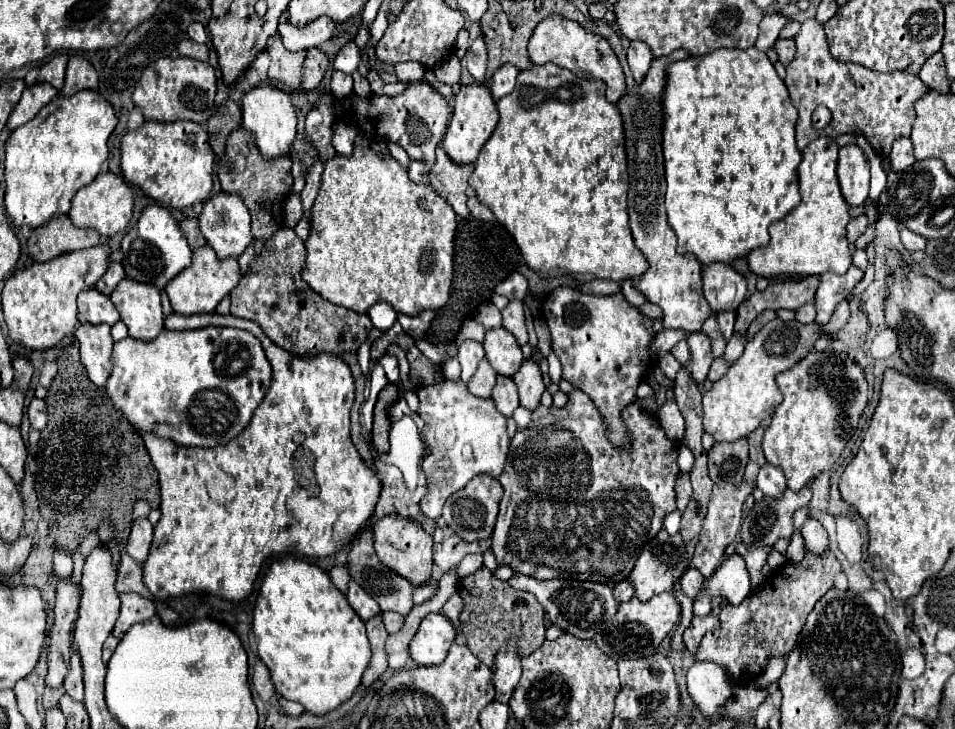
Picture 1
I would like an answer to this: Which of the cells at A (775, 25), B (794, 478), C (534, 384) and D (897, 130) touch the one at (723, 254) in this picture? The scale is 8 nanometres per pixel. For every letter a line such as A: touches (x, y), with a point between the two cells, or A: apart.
A: touches (759, 50)
B: apart
C: apart
D: touches (797, 114)

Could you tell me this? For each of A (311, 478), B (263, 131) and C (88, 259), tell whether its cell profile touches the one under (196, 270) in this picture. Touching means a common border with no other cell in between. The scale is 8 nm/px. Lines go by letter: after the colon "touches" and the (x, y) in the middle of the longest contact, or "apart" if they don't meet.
A: touches (192, 314)
B: apart
C: apart

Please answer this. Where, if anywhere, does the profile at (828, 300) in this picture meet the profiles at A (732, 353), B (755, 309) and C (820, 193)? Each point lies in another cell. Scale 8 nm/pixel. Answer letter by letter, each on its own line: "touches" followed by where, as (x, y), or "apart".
A: apart
B: touches (816, 288)
C: touches (836, 272)

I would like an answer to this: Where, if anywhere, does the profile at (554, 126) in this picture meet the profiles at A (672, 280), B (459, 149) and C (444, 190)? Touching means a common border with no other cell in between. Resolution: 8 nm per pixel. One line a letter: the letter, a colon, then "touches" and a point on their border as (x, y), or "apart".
A: touches (627, 193)
B: touches (491, 133)
C: touches (471, 174)

